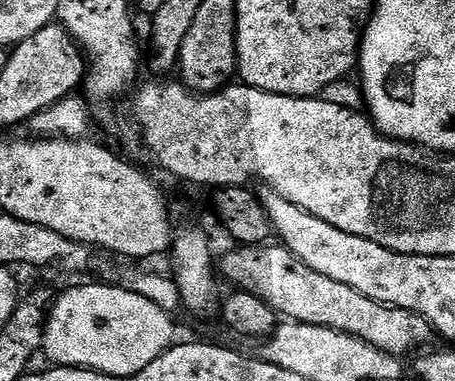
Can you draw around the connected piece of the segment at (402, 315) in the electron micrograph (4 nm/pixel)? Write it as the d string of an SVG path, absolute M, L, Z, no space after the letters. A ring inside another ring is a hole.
M239 245L234 249L238 250L228 251L223 258L221 255L217 273L234 285L231 287L260 296L260 300L283 319L332 328L395 356L406 356L413 346L425 347L425 342L432 337L432 329L424 316L399 306L385 306L376 300L368 300L368 296L356 292L356 288L348 288L348 284L339 284L328 276L320 276L320 272L312 272L312 268L308 268L308 264L304 264L304 260L297 258L287 246Z

